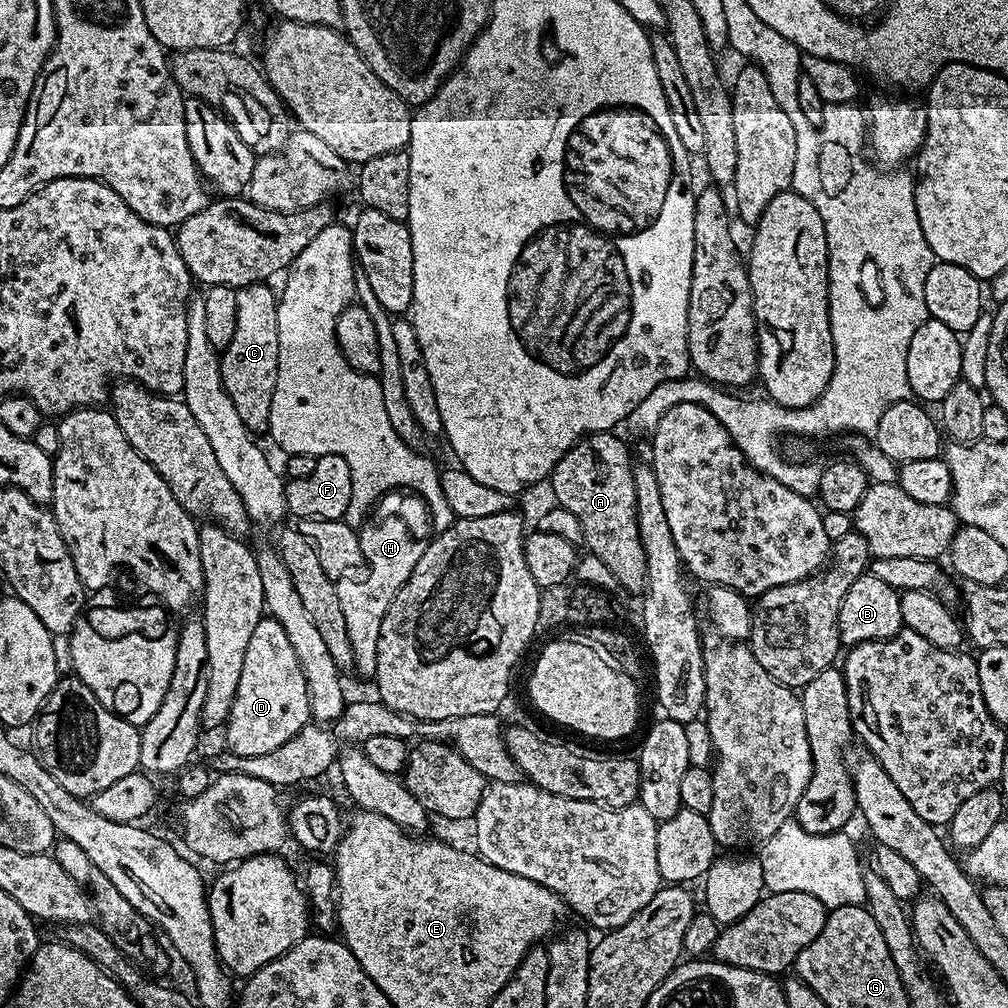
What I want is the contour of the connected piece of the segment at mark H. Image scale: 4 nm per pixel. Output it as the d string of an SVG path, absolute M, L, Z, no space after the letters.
M396 516L385 520L373 519L359 529L360 545L364 555L364 564L368 573L364 580L341 578L336 581L338 602L342 605L342 614L346 614L346 631L350 634L350 647L354 650L354 668L368 678L375 677L378 662L378 634L382 630L382 618L398 590L410 578L418 558L422 558L424 544Z

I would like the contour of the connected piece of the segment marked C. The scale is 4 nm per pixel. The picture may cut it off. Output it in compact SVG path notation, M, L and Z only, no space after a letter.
M268 282L237 288L237 325L230 345L221 351L219 369L230 400L254 434L267 431L278 378L278 292Z

